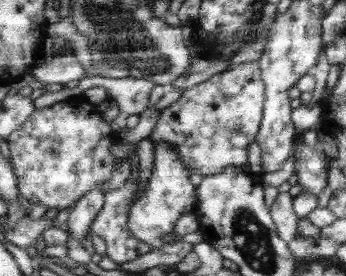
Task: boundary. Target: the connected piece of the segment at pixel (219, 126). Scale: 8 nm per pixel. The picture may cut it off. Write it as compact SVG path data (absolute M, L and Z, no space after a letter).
M258 61L241 63L233 69L221 71L209 80L187 88L183 95L174 103L160 112L149 139L153 145L159 141L167 141L176 147L181 161L190 169L190 173L197 173L209 177L220 174L223 169L231 165L247 165L247 146L256 141L256 134L263 123L264 102L267 100L267 86L263 80L263 71Z

